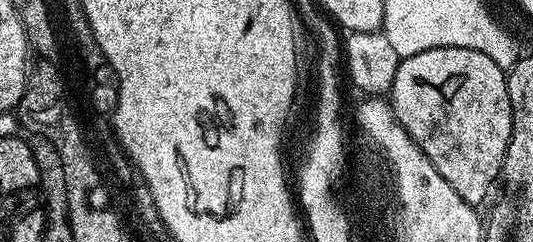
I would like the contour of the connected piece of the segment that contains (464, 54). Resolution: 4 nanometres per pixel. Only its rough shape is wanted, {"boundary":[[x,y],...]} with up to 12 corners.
{"boundary":[[469,48],[400,61],[389,101],[482,207],[511,139],[505,71]]}

